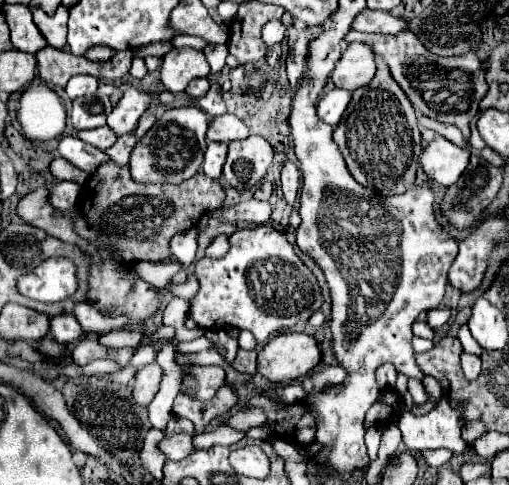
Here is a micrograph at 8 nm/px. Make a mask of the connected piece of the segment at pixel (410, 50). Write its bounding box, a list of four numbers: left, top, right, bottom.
[345,29,487,138]

